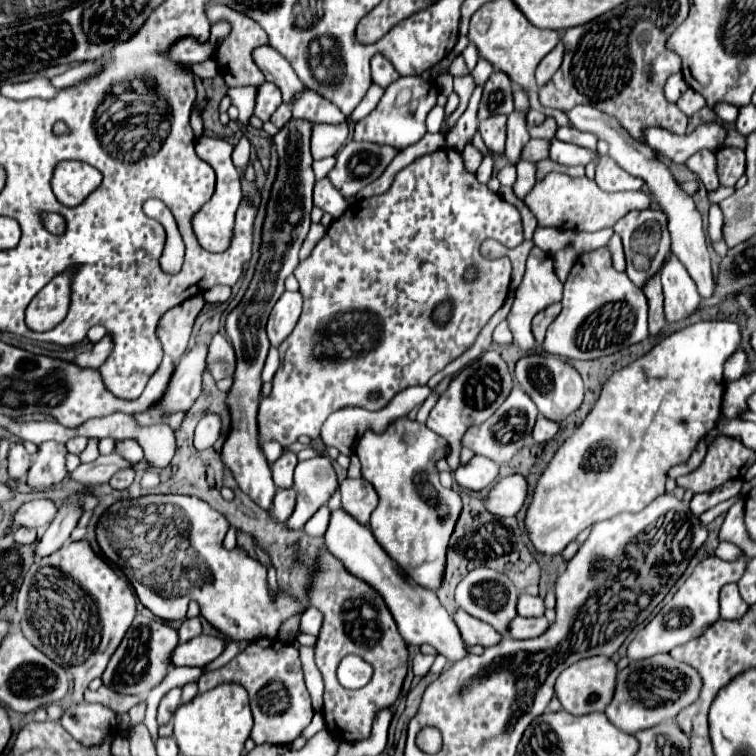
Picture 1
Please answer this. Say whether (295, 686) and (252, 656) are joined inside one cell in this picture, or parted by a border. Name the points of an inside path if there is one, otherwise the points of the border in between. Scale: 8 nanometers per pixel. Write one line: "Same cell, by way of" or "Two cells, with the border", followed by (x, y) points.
Same cell, by way of (276, 665)

